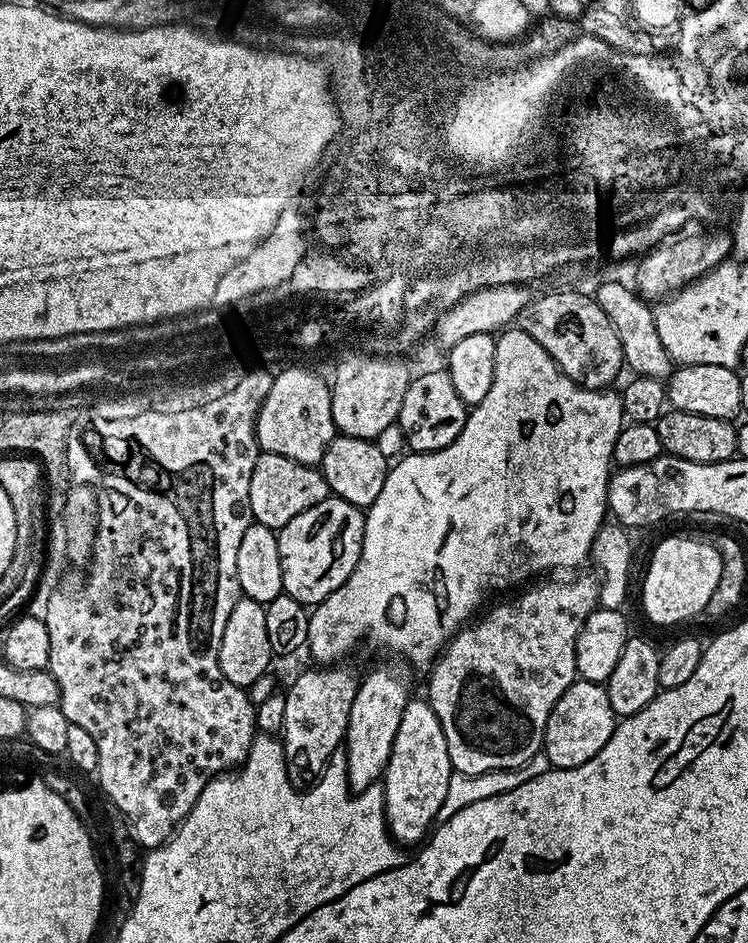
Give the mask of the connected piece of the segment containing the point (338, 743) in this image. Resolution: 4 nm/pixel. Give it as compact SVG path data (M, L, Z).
M344 666L311 667L298 673L296 681L284 692L282 743L288 777L297 786L315 784L326 770L328 759L341 751L358 683L358 676L350 669L340 668Z

